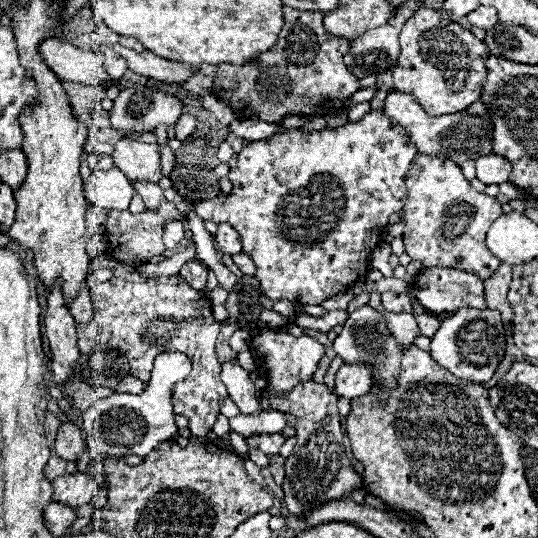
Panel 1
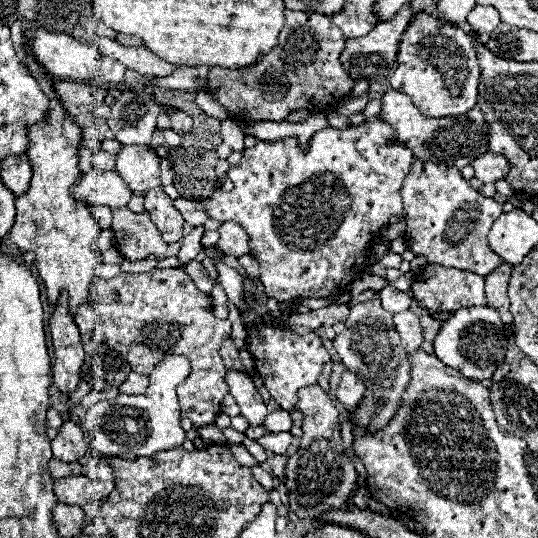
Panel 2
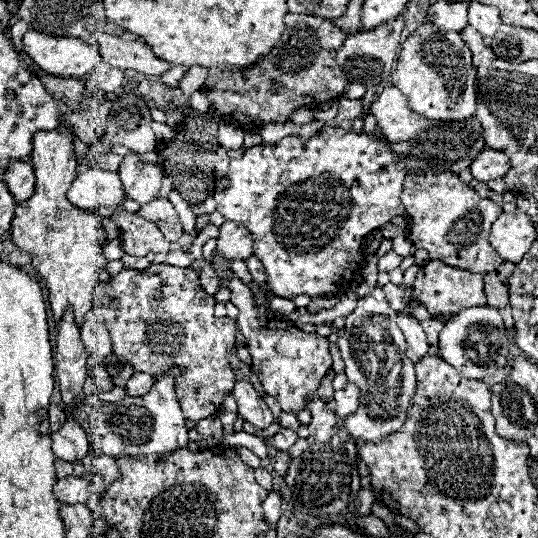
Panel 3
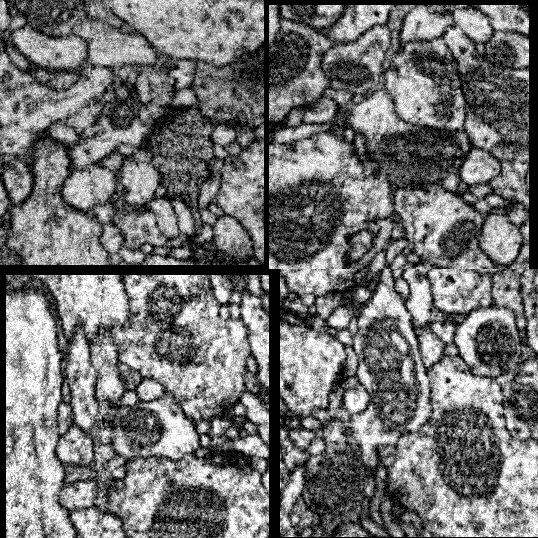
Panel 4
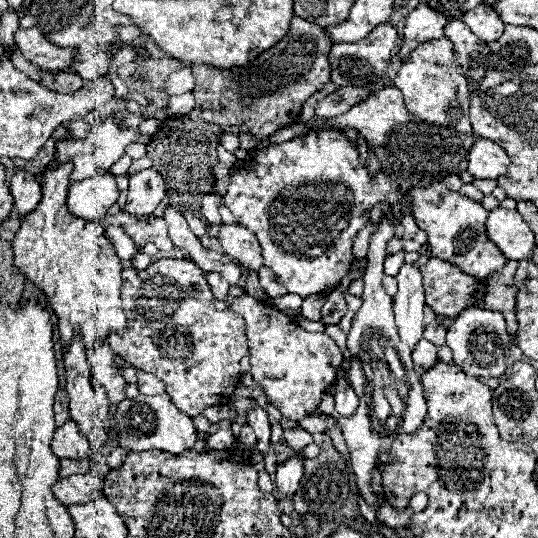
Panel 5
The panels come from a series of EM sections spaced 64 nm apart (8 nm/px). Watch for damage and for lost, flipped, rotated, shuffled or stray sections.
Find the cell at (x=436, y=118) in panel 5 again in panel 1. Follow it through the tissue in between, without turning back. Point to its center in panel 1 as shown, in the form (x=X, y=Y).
(x=442, y=64)

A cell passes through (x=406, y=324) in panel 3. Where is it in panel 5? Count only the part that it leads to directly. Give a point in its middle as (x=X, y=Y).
(x=425, y=356)

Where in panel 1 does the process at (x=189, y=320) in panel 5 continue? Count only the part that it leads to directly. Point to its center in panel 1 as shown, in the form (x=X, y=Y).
(x=140, y=316)

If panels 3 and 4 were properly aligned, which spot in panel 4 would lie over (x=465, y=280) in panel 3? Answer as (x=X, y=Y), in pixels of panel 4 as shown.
(x=475, y=279)

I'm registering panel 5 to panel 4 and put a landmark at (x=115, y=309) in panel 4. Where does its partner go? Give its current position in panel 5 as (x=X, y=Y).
(x=109, y=303)

